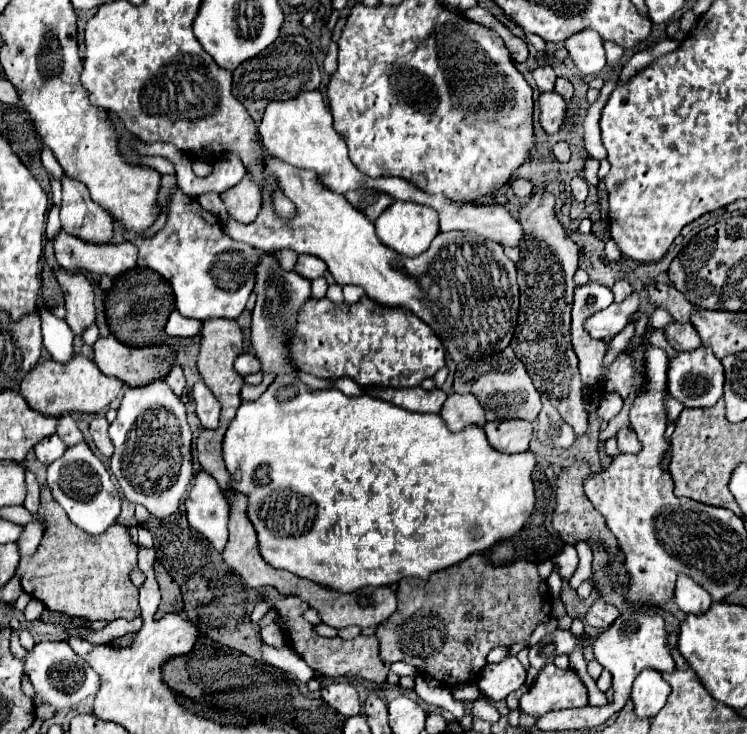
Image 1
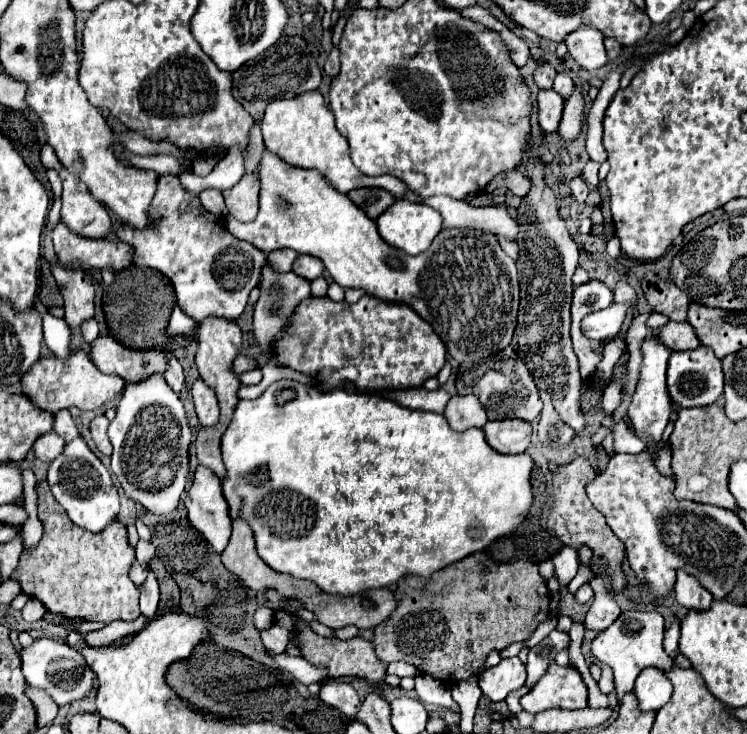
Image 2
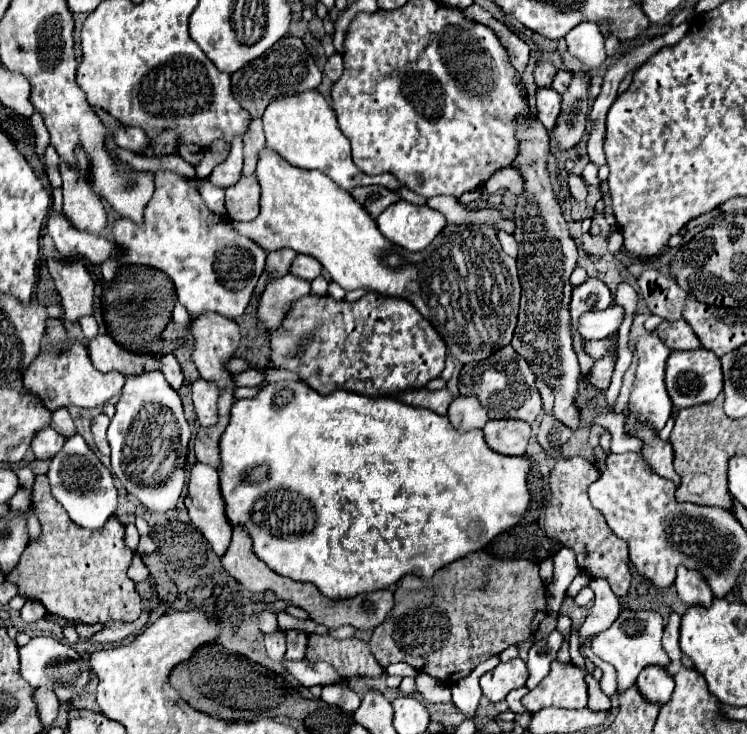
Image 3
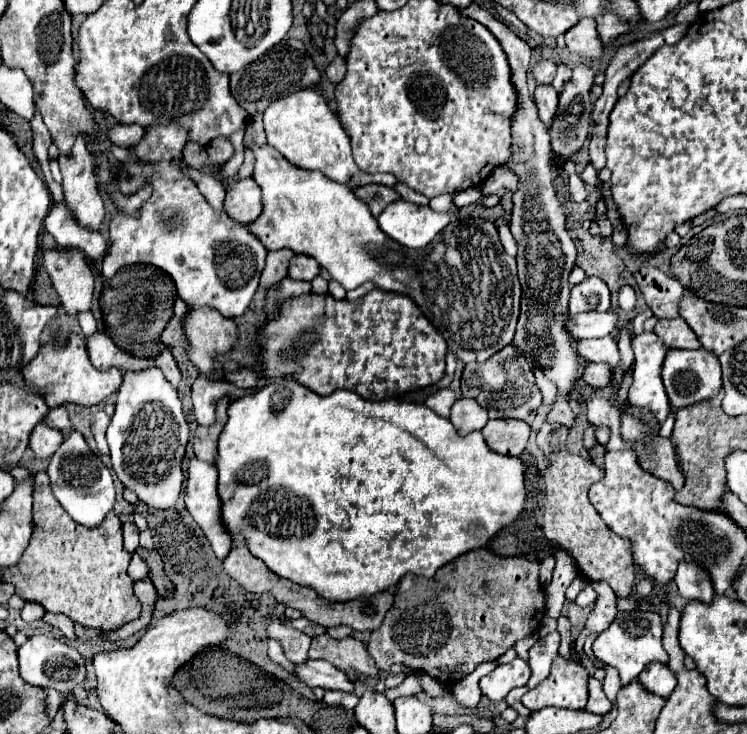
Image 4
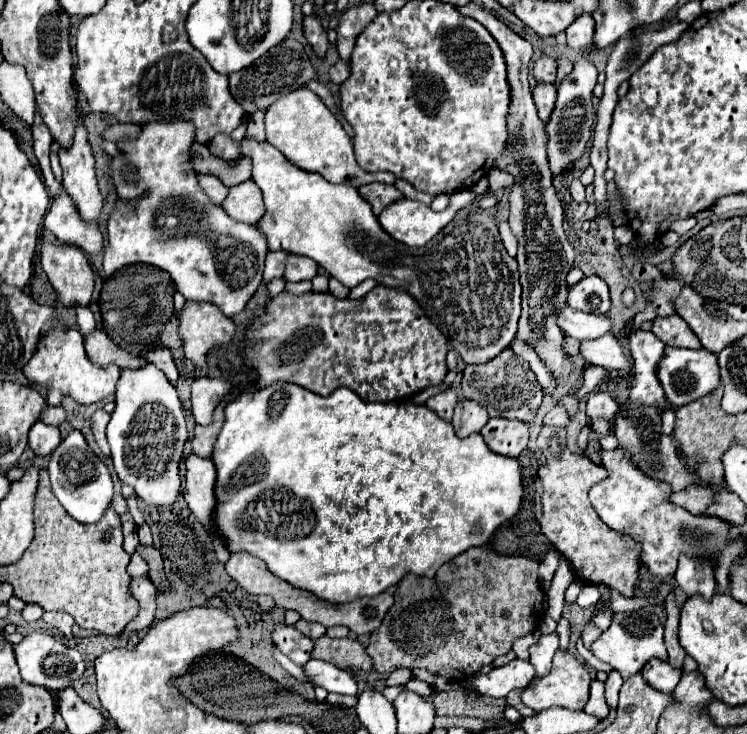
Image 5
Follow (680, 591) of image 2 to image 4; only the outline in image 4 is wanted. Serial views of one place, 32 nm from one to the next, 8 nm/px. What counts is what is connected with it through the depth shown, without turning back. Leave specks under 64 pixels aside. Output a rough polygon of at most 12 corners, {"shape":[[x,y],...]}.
{"shape":[[680,562],[674,582],[686,602],[710,604],[712,584],[702,568]]}

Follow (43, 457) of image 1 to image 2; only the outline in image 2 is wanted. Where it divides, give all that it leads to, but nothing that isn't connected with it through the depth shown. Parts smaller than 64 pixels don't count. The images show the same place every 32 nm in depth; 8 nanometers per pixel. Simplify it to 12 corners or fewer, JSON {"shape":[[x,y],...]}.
{"shape":[[56,432],[36,440],[32,450],[38,460],[50,462],[64,452]]}

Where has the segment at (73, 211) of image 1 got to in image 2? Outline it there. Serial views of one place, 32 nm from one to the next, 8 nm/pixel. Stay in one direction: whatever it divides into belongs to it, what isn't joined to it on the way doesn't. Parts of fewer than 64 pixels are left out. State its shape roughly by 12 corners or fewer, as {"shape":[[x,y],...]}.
{"shape":[[64,170],[62,224],[106,240],[112,222],[78,176]]}

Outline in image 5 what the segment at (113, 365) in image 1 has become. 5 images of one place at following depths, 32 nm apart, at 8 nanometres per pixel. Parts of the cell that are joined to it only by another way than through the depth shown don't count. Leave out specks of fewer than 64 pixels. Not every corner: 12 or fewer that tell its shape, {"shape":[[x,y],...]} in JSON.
{"shape":[[104,332],[84,336],[92,364],[138,370],[148,362],[118,348]]}

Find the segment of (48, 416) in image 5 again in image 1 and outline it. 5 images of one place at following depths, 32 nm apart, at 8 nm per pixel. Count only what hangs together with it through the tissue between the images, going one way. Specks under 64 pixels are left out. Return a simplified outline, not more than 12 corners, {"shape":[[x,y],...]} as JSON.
{"shape":[[72,416],[58,418],[58,432],[66,446],[84,442]]}

